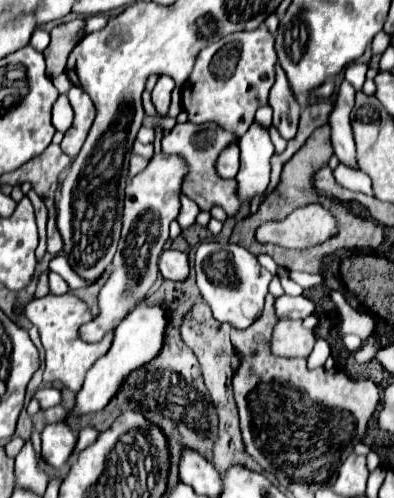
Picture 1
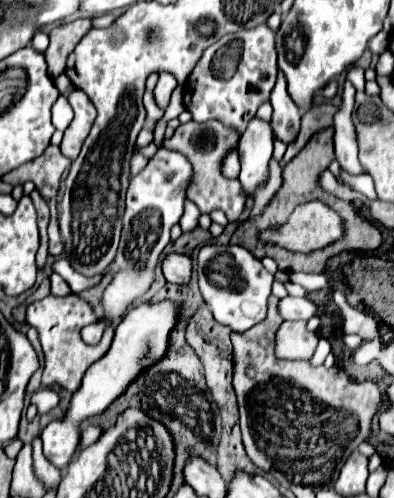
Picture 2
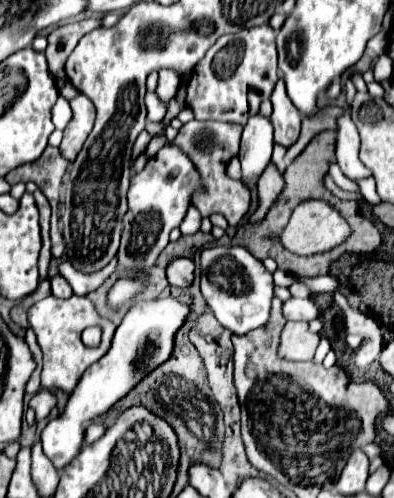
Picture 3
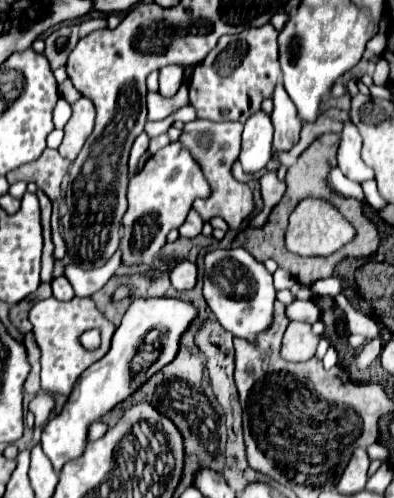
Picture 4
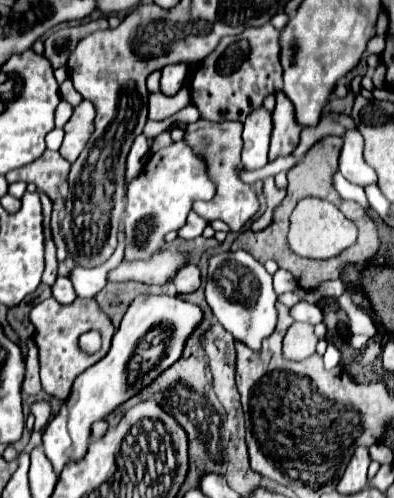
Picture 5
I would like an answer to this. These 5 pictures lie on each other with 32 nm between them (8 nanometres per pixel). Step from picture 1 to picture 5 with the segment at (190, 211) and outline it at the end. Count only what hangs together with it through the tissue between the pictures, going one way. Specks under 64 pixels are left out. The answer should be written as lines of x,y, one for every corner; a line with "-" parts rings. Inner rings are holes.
190,212
188,214
188,220
186,224
178,230
178,236
184,238
184,240
192,240
192,238
198,238
202,234
202,230
206,228
206,220
202,216
198,216
196,212

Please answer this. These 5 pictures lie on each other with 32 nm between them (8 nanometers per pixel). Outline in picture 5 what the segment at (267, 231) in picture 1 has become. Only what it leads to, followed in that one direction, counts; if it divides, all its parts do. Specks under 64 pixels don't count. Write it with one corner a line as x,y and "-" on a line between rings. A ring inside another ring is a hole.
304,198
292,212
290,218
290,232
288,232
288,246
292,252
304,258
332,258
346,250
350,244
356,242
356,226
328,200
320,198

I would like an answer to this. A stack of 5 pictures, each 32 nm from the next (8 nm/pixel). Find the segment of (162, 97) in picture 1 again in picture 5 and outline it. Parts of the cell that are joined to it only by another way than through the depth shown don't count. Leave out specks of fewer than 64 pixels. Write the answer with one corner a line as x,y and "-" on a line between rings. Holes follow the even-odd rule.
172,64
172,66
164,66
160,72
162,72
162,78
160,78
160,92
166,94
166,96
174,96
180,88
182,88
182,82
186,78
186,64

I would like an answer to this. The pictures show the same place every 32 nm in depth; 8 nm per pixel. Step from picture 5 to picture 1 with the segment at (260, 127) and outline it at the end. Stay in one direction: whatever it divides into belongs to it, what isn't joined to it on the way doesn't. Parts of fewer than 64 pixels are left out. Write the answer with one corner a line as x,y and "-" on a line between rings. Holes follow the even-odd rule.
252,124
252,128
238,138
240,146
240,170
236,174
236,196
242,202
250,202
252,198
266,192
270,182
270,156
274,154
274,146
270,142
268,130
260,128
260,124

